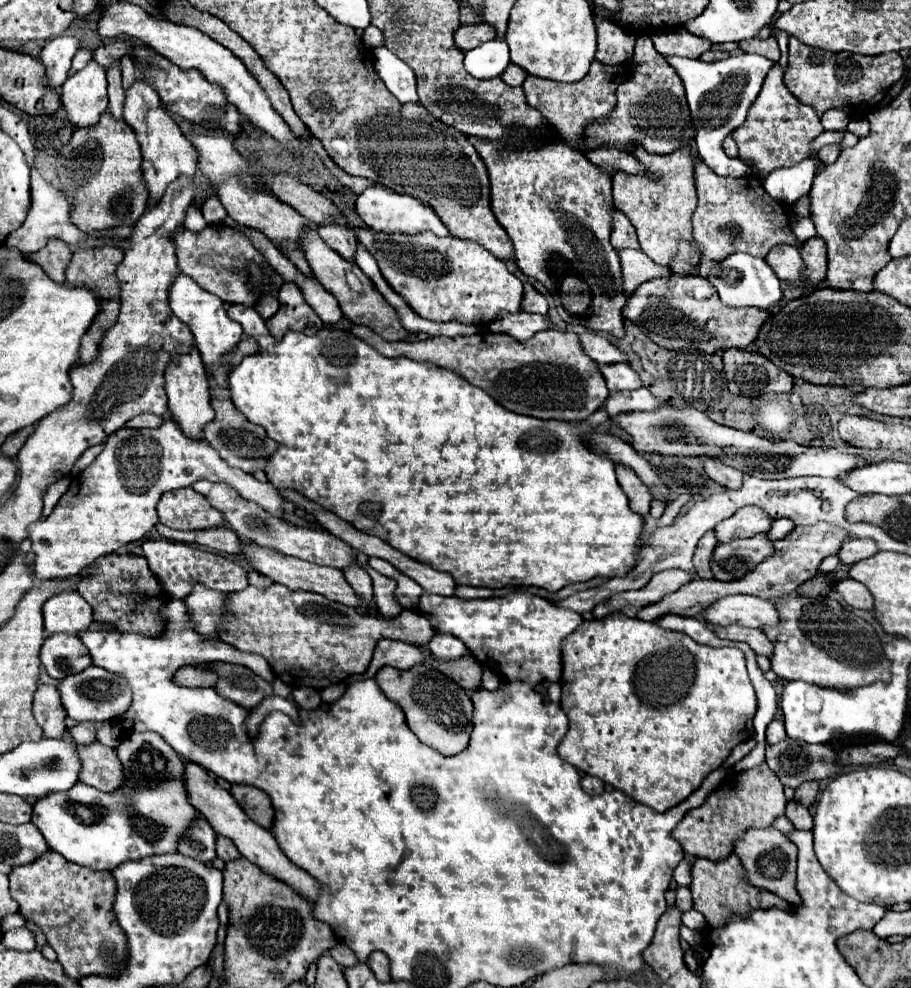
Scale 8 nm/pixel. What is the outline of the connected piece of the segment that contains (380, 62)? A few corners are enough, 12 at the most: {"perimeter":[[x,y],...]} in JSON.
{"perimeter":[[386,46],[374,68],[400,102],[418,102],[414,72]]}

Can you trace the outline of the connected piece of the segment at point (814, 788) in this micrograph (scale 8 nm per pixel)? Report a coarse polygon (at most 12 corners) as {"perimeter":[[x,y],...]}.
{"perimeter":[[816,780],[802,782],[794,800],[808,808],[818,796]]}

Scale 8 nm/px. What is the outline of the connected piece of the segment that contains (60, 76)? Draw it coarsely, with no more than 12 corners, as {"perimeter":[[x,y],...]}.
{"perimeter":[[58,36],[44,44],[40,58],[50,86],[60,88],[82,42]]}

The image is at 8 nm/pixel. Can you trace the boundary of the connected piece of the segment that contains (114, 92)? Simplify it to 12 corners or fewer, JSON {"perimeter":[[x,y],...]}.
{"perimeter":[[120,60],[108,70],[110,112],[122,118],[122,74]]}

